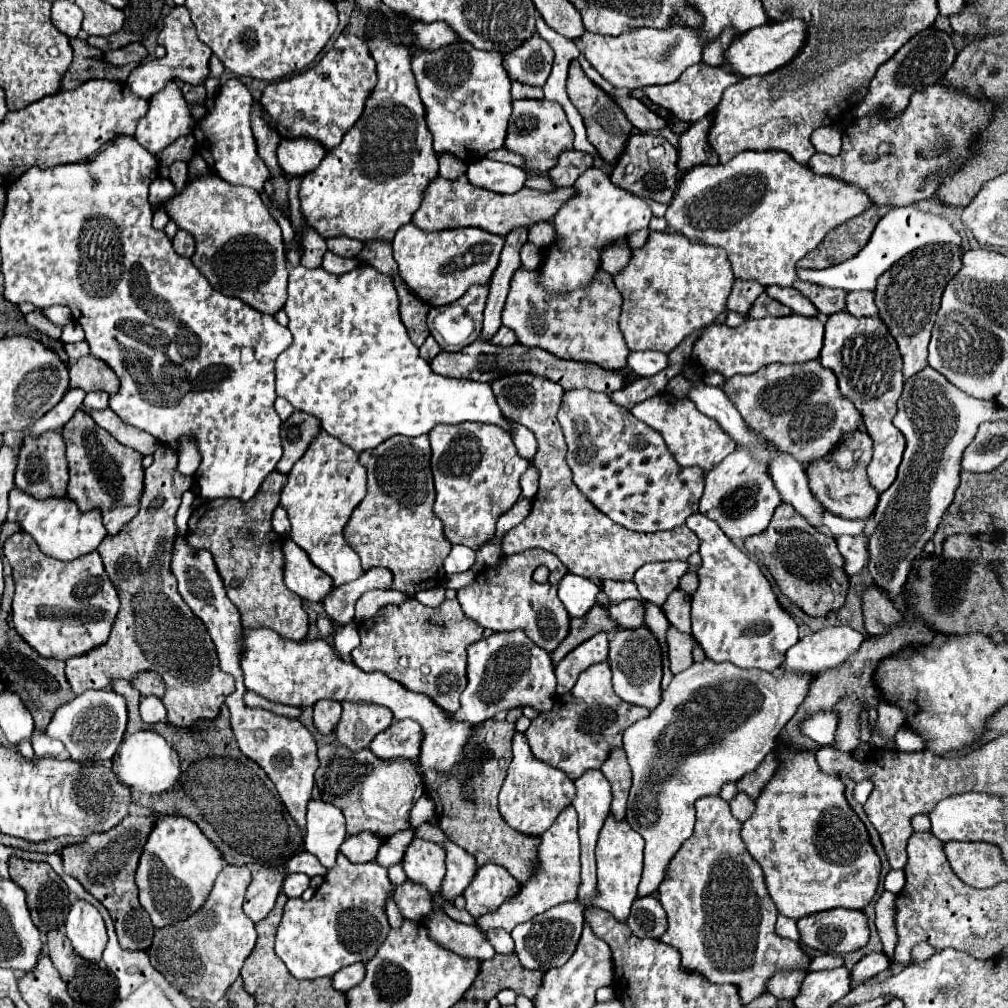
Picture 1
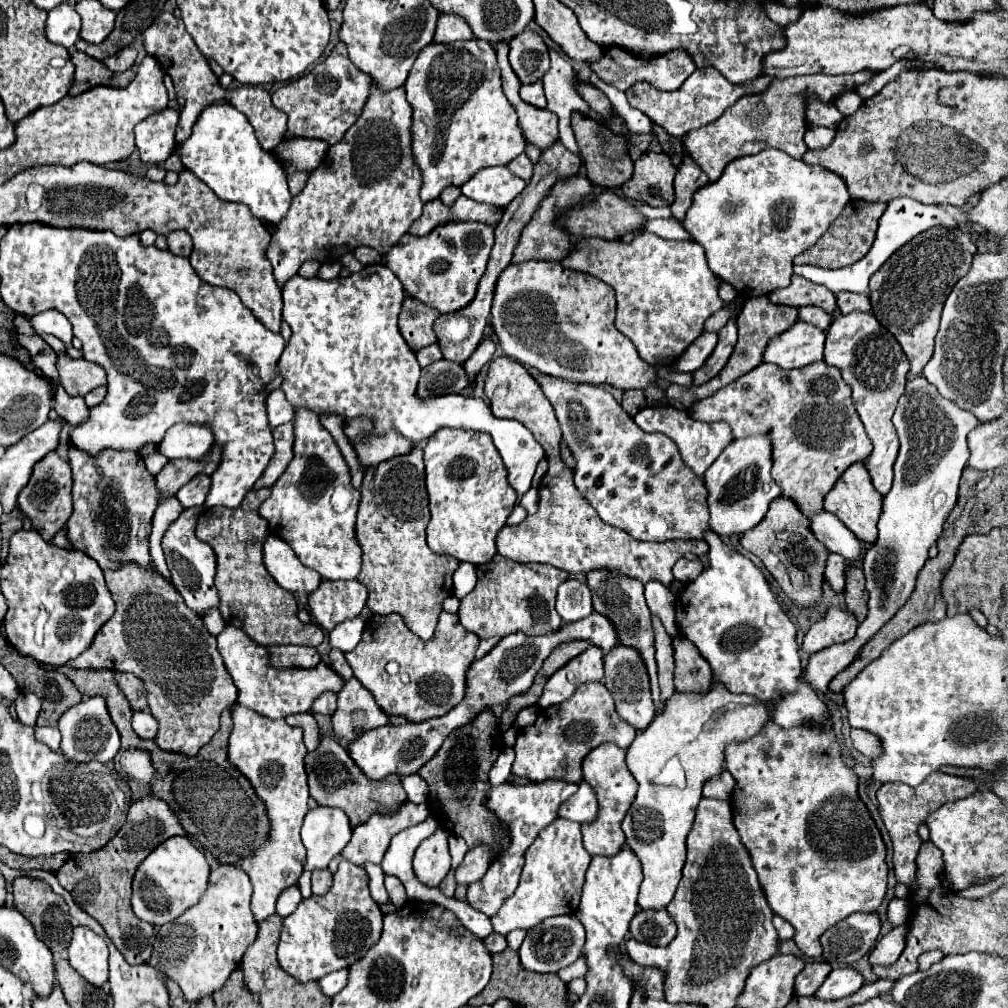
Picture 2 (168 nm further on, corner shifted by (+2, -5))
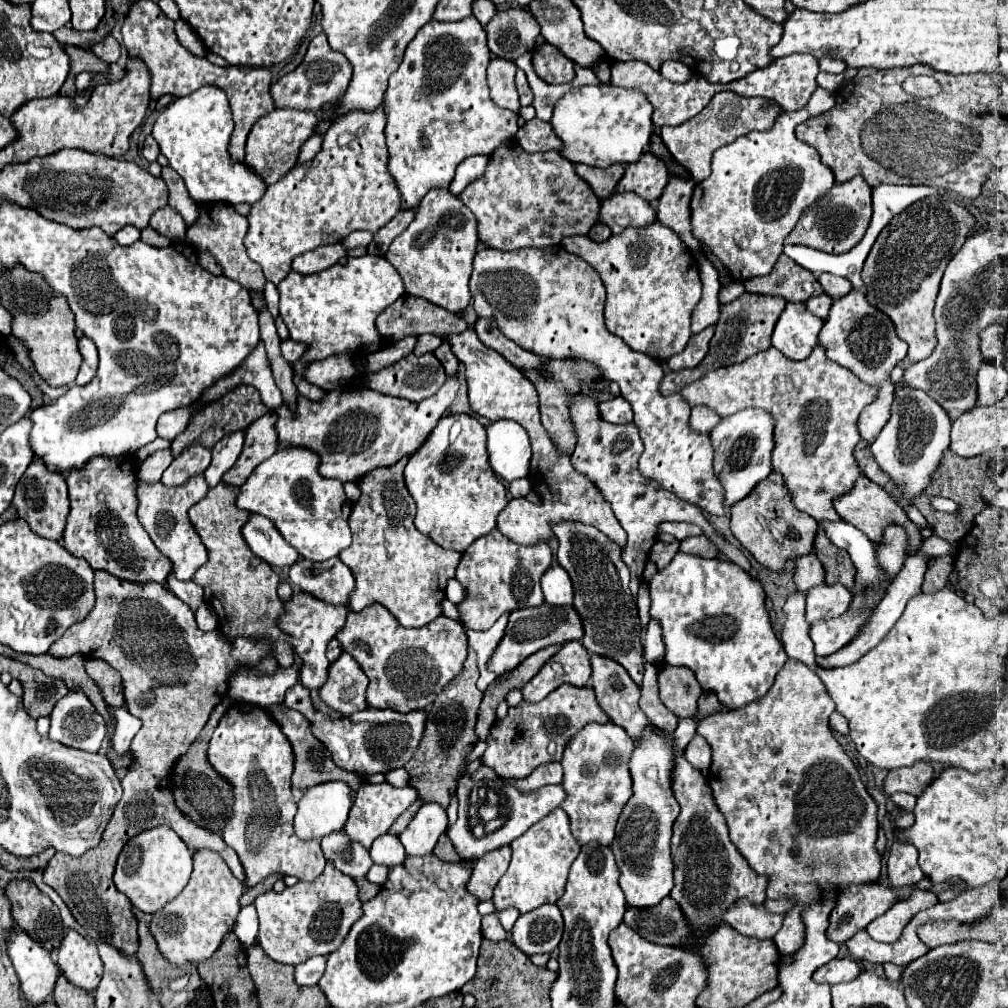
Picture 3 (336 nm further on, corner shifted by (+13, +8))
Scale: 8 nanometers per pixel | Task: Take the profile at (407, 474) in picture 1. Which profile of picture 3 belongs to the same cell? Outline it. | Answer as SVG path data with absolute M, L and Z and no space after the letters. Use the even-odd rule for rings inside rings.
M401 459L401 463L393 467L379 467L377 471L371 471L361 479L361 499L355 503L351 515L349 515L349 527L353 531L353 543L341 551L339 559L347 563L355 577L355 589L349 595L349 607L351 611L361 611L373 603L383 605L389 609L399 625L403 627L425 627L431 621L435 621L441 613L441 601L445 599L445 585L451 577L455 577L455 567L461 559L461 553L457 551L445 551L443 547L435 545L427 535L419 533L413 525L415 517L415 503L407 495L407 487L403 481L403 469L407 465L407 459Z

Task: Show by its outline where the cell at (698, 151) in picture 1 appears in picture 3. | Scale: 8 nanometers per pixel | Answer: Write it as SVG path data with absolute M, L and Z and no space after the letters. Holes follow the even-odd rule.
M671 177L657 207L657 221L665 227L671 227L681 241L691 249L691 253L699 253L701 245L693 235L691 227L691 195L693 195L695 183L691 179L679 179Z

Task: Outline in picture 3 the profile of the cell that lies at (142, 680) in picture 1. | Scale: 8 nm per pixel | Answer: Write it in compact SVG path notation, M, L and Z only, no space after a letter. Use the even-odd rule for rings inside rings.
M85 659L85 671L97 683L109 707L115 709L125 705L125 699L121 695L121 677L117 675L117 671L113 671L113 667L109 667L109 663L101 659Z

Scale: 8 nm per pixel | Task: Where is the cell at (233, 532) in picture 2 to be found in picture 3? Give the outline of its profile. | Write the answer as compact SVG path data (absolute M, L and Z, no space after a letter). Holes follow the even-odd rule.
M219 483L189 509L191 523L209 551L209 561L193 575L193 581L199 587L203 587L205 603L219 615L221 633L225 633L231 639L247 637L269 641L269 655L277 659L279 667L291 667L293 649L289 647L285 633L277 627L277 617L283 613L283 603L277 595L279 577L273 569L251 569L251 559L255 555L241 535L241 527L245 525L249 513L237 509L235 499L237 487Z

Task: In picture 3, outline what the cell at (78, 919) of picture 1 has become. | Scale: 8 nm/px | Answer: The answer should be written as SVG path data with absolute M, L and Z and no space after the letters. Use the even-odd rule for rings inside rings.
M69 931L59 947L59 969L75 987L95 991L103 975L103 961L93 943Z

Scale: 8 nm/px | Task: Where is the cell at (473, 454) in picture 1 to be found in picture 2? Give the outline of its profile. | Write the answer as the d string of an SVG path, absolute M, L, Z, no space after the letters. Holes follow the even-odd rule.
M442 428L436 436L424 446L424 464L426 464L426 490L430 494L430 524L428 524L428 546L436 554L448 554L476 566L488 562L496 554L496 534L506 524L514 504L516 490L508 482L508 470L502 464L502 458L486 432L474 430L450 430Z

